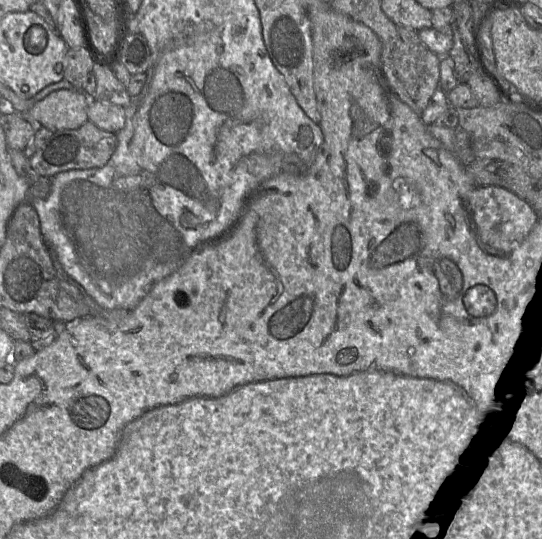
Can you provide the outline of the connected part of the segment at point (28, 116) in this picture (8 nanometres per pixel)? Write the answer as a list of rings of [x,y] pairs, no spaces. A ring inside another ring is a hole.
[[[59,89],[51,92],[26,113],[19,113],[31,124],[39,124],[52,132],[77,129],[88,121],[89,94],[83,90]]]

